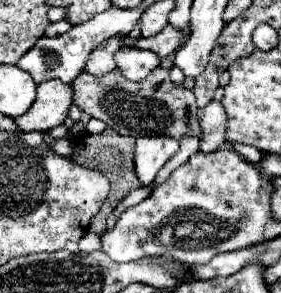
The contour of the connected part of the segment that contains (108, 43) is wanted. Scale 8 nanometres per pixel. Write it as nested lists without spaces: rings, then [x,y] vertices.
[[[105,40],[105,44],[99,44],[85,64],[85,72],[93,76],[103,76],[115,68],[113,64],[113,52],[121,48],[121,40]]]

